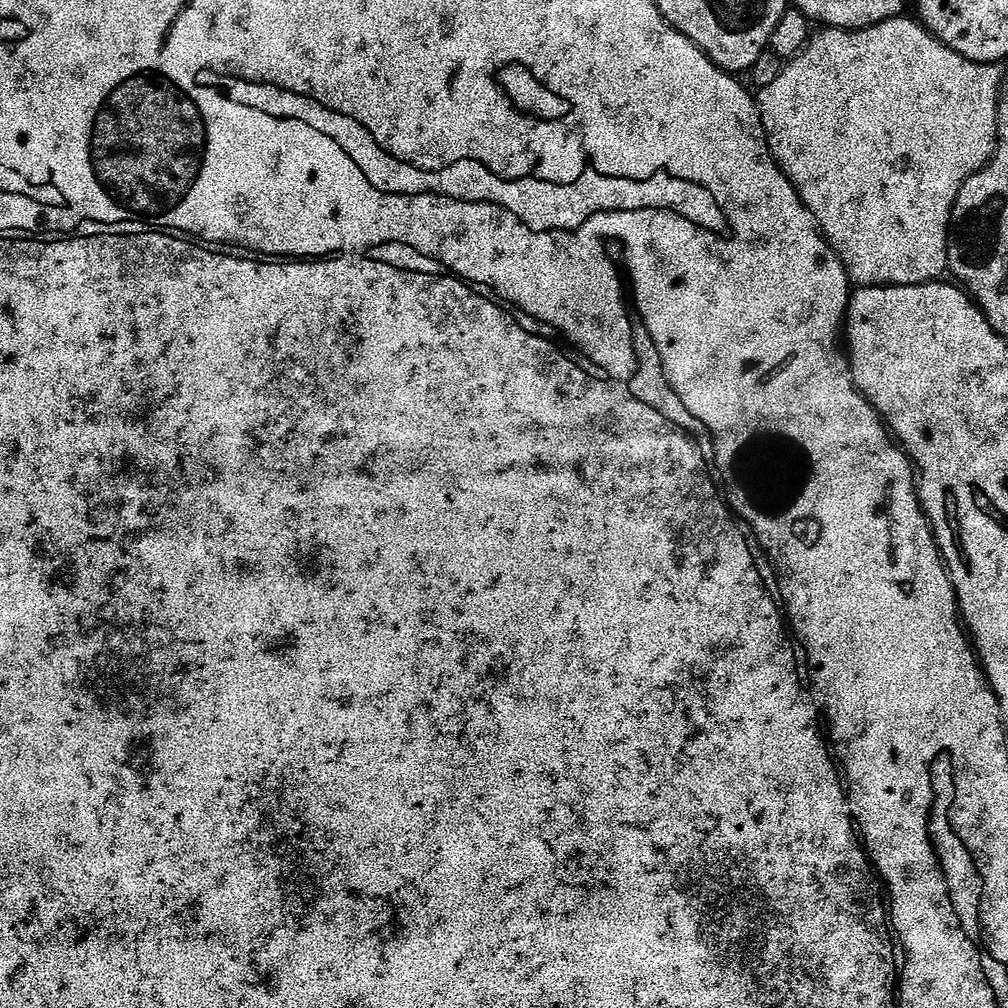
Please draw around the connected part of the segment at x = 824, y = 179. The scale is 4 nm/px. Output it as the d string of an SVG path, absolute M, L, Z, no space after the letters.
M907 15L895 16L869 28L821 27L808 41L807 48L799 56L793 56L785 63L778 79L758 92L760 121L773 160L784 171L786 178L810 210L810 214L814 214L816 225L820 227L820 235L836 252L849 281L862 288L931 284L943 277L940 275L948 272L948 227L952 221L954 202L964 182L986 167L992 155L996 153L1000 85L1006 80L1006 76L1000 73L1001 65L979 64L962 58L962 54L947 48L923 24L915 19L908 19Z

